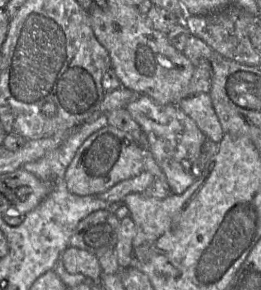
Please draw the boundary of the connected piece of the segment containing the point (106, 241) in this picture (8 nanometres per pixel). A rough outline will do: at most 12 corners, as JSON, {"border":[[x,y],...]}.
{"border":[[108,209],[78,223],[69,246],[98,257],[115,248],[119,222]]}

